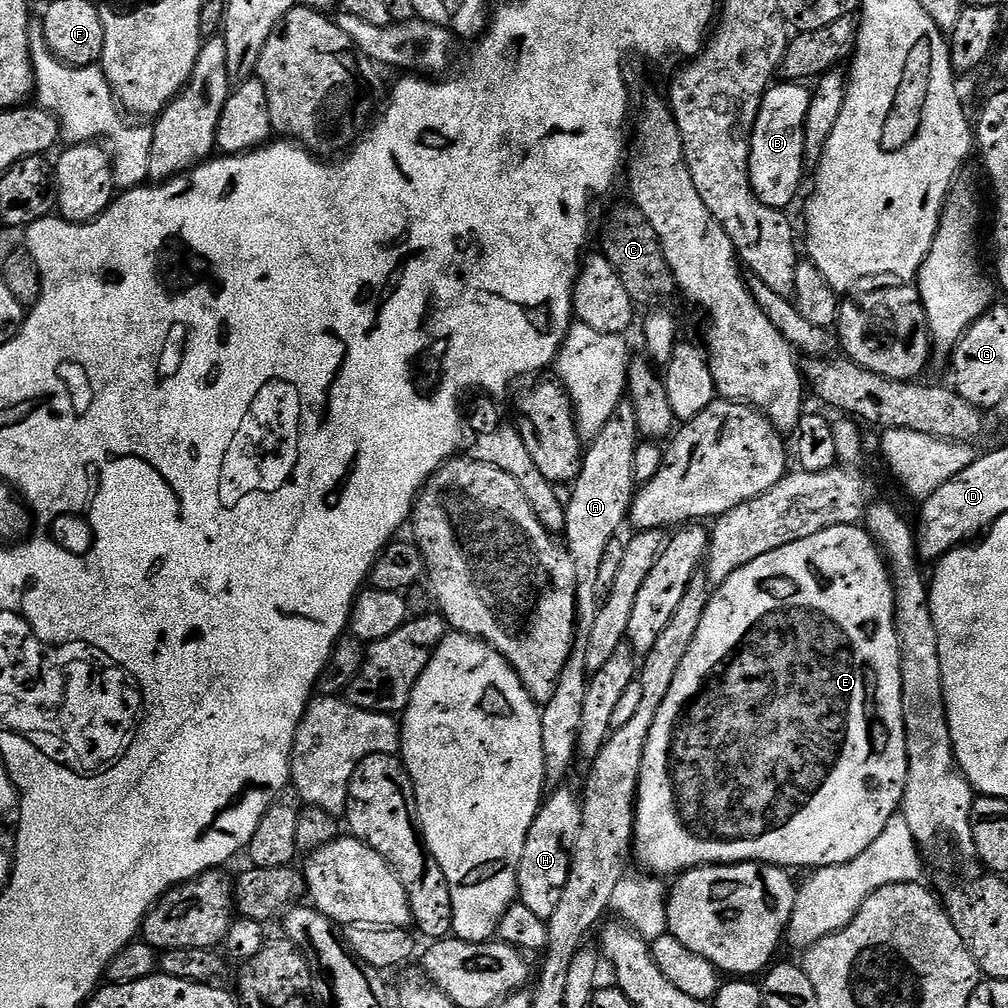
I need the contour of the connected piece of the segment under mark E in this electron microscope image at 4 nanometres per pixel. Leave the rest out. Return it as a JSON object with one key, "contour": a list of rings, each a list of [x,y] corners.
{"contour":[[[855,524],[827,528],[810,538],[790,542],[790,546],[781,546],[760,558],[755,558],[740,569],[734,570],[730,574],[730,578],[726,578],[711,593],[706,606],[706,614],[702,614],[702,622],[698,625],[698,634],[694,634],[694,642],[690,642],[690,650],[686,650],[686,658],[682,658],[682,666],[678,666],[678,674],[674,674],[670,694],[666,694],[666,702],[662,702],[661,708],[658,709],[658,718],[654,718],[654,726],[650,726],[650,738],[646,738],[646,754],[642,754],[640,785],[636,791],[634,856],[637,861],[640,859],[644,866],[643,869],[657,877],[669,878],[668,876],[674,875],[673,877],[675,877],[677,874],[686,873],[691,868],[705,868],[707,864],[745,864],[751,860],[756,864],[773,864],[789,870],[829,868],[835,864],[845,864],[858,858],[858,854],[862,854],[862,850],[866,850],[866,846],[870,846],[870,842],[874,842],[874,838],[878,838],[878,834],[882,834],[882,830],[886,830],[886,822],[890,822],[890,818],[901,811],[904,803],[904,787],[908,781],[908,751],[906,750],[906,730],[902,718],[902,666],[900,665],[900,643],[894,622],[895,605],[896,592],[892,589],[892,573],[884,558],[884,553],[876,547],[868,529]]]}

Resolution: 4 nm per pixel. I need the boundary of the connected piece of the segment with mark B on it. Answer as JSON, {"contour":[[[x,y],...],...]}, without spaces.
{"contour":[[[800,82],[773,83],[768,93],[764,95],[764,101],[758,110],[758,118],[752,127],[748,173],[750,174],[752,193],[758,198],[758,202],[762,202],[766,206],[788,210],[788,207],[795,202],[796,195],[800,192],[800,183],[803,182],[804,171],[806,171],[804,162],[804,127],[806,126],[806,116],[810,114],[811,101],[811,91]]]}

